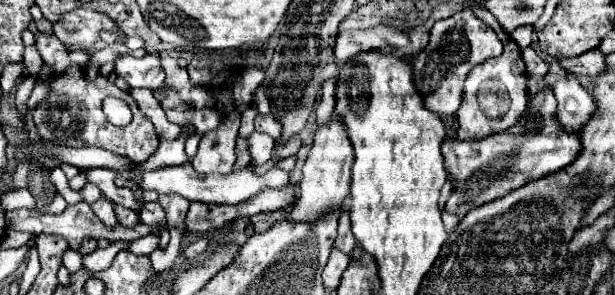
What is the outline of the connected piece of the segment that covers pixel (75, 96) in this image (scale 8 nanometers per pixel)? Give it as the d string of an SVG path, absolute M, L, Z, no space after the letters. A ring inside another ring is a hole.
M70 66L60 78L52 82L46 102L40 102L40 112L32 112L32 118L42 140L62 146L100 146L114 154L132 158L132 162L146 162L160 144L152 122L140 112L140 108L128 92L118 90L116 85L104 76L98 76L96 80L88 82L80 66ZM108 96L118 96L124 102L128 102L134 114L134 120L128 126L118 128L106 120L102 112L102 100Z

